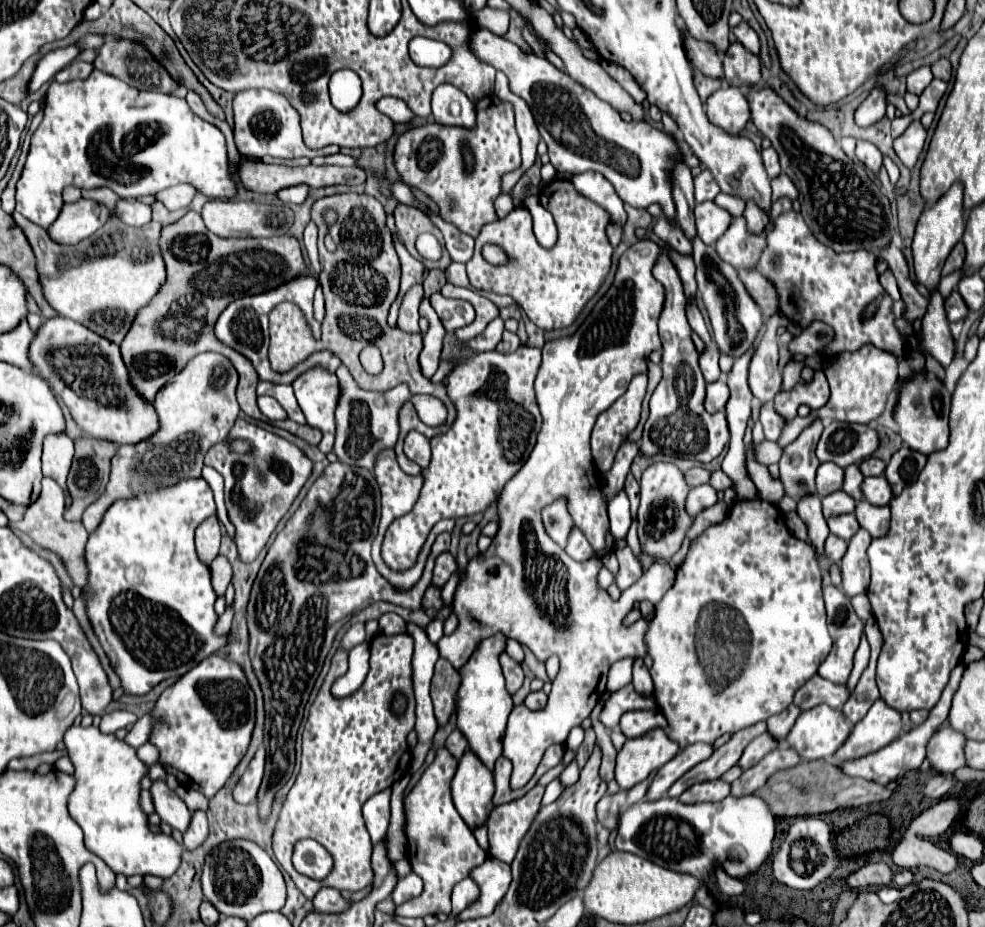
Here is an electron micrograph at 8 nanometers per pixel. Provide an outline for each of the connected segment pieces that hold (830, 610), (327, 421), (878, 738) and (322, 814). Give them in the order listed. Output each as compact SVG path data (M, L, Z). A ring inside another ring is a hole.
M825 584L823 586L823 598L825 598L825 608L827 608L827 626L829 626L829 634L837 636L833 638L833 650L829 652L829 656L823 660L823 664L819 666L819 676L827 678L835 684L845 684L851 668L853 668L853 654L859 646L859 640L863 636L863 622L861 618L855 614L851 600L845 596L845 592L833 584Z
M323 368L309 370L293 382L297 402L307 418L307 424L321 430L323 438L319 450L329 454L333 450L335 438L335 406L339 400L339 382L335 374Z
M879 698L867 712L867 716L853 726L847 742L835 752L835 760L853 760L865 754L877 752L891 744L901 734L901 712L893 710Z
M377 634L371 642L371 670L365 684L347 698L333 698L329 688L333 680L343 674L335 672L333 656L331 672L311 704L307 726L303 730L301 770L285 798L273 834L273 852L277 862L287 870L297 888L309 900L325 886L355 892L371 886L373 882L373 870L369 862L373 846L361 816L361 806L367 798L399 780L399 774L395 776L395 772L399 770L401 762L407 760L403 756L409 756L407 734L413 730L416 707L411 658L413 638L409 634ZM395 692L403 692L409 698L409 706L401 716L391 712L391 700ZM301 838L317 840L333 856L333 870L327 878L313 880L293 868L293 844Z

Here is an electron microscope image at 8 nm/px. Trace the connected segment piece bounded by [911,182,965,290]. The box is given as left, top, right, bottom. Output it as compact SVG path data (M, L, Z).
M961 182L953 184L951 190L947 190L937 202L929 204L915 228L913 238L913 260L915 260L915 274L919 284L923 284L927 290L935 290L941 280L941 268L953 246L961 240L965 232L965 208L963 208L963 186Z

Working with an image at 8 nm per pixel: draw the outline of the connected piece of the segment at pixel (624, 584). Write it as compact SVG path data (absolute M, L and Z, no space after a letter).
M631 548L617 550L615 554L617 554L619 566L621 566L615 582L617 582L619 590L625 590L643 576L643 564L641 564L641 560L637 560L637 556L631 552Z

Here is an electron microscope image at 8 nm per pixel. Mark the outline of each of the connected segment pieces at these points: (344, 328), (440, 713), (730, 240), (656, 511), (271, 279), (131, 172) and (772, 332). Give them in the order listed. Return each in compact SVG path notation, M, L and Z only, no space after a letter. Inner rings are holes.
M349 192L349 194L335 194L335 196L323 198L323 208L337 210L339 220L335 226L331 226L329 230L321 230L321 234L319 234L319 260L321 260L321 280L319 282L321 282L323 294L325 294L325 318L321 322L323 334L319 340L321 350L333 352L347 366L347 370L355 378L357 386L361 386L363 390L385 392L385 390L405 382L409 386L411 394L435 396L447 408L447 420L437 428L425 426L419 420L413 402L405 402L399 412L401 434L399 434L399 442L395 446L395 454L397 454L397 462L399 462L401 470L415 476L421 472L421 466L407 460L407 456L403 454L403 438L411 430L421 432L425 438L433 438L435 434L447 432L455 420L453 402L447 398L443 384L431 384L419 370L417 356L423 346L421 336L407 334L407 332L401 332L399 328L387 326L389 306L395 302L397 292L399 292L401 264L399 264L399 256L391 244L391 234L385 224L385 212L383 212L381 202L369 194ZM325 234L331 234L333 242L337 244L335 252L329 252L325 248L325 244L323 244ZM345 240L347 240L347 250L345 250ZM369 344L375 344L383 354L385 368L379 376L369 376L359 362L359 352Z
M439 658L435 664L431 686L434 713L439 724L447 724L449 716L455 710L455 692L461 677L451 664Z
M739 216L731 222L725 234L715 242L717 254L735 268L755 268L761 250L765 248L765 232L753 236L745 228L745 220Z
M655 462L641 476L641 504L639 504L639 542L641 550L651 556L653 562L669 560L681 546L685 532L693 518L685 512L685 496L689 486L685 484L683 472L671 462Z
M187 212L181 220L161 228L159 250L161 250L165 270L167 270L165 286L161 286L161 292L157 292L153 296L153 302L149 302L149 306L143 306L137 312L133 326L129 328L127 336L121 342L121 356L123 356L125 366L129 366L129 380L133 382L133 386L137 386L137 392L141 394L141 398L145 398L145 402L153 402L157 390L167 380L171 380L175 374L179 374L193 356L207 352L207 350L227 356L239 372L239 382L259 382L257 372L247 362L247 358L243 358L241 354L237 354L235 350L231 350L229 346L221 344L215 338L213 326L215 326L221 310L225 310L225 306L229 302L233 302L233 298L271 290L303 272L309 272L309 268L305 266L305 262L301 258L299 242L293 236L219 238L205 228L205 224L197 212Z
M93 70L91 76L87 80L73 80L73 82L51 82L49 84L49 90L47 90L47 100L45 100L45 110L43 110L43 122L39 124L39 128L35 130L33 134L33 140L31 140L31 150L29 150L29 156L27 156L27 162L25 162L25 168L23 168L23 174L17 182L17 212L21 216L25 216L27 220L35 222L37 226L51 226L55 222L55 218L59 216L61 212L61 206L63 206L63 200L61 200L61 192L65 186L77 186L77 188L111 188L115 194L119 194L121 198L129 200L129 198L141 198L141 196L147 196L147 194L157 194L169 186L177 186L177 184L192 184L195 190L207 198L235 198L237 194L237 184L229 172L229 160L227 160L227 146L225 146L225 136L221 134L219 128L215 128L213 124L201 120L195 115L187 102L183 98L173 98L173 96L167 96L167 94L157 94L157 92L141 92L141 90L135 90L131 86L127 86L125 82L117 80L115 76L111 74L105 74L105 72L97 72Z
M778 312L767 320L767 332L761 344L755 348L749 364L749 388L755 398L763 404L771 402L781 390L781 370L777 366L779 348L777 348L777 328L787 327L789 320Z

